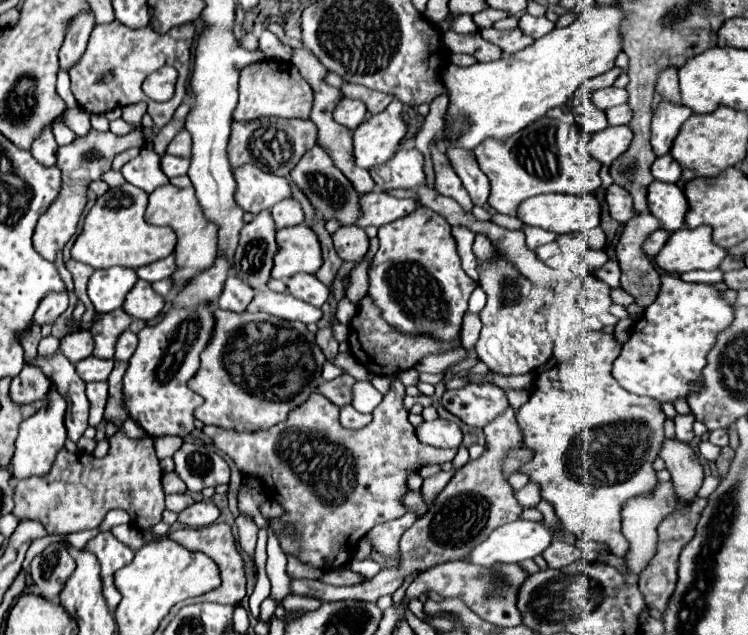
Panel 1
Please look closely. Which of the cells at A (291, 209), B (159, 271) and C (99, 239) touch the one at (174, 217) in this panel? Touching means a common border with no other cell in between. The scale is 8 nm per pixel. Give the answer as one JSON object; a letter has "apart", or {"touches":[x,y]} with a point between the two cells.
{"A":"apart","B":{"touches":[175,263]},"C":{"touches":[160,225]}}

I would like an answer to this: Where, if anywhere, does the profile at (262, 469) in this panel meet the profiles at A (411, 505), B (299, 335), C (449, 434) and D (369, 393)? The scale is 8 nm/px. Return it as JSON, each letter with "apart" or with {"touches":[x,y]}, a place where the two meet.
{"A":{"touches":[402,503]},"B":{"touches":[263,428]},"C":{"touches":[431,445]},"D":{"touches":[377,404]}}

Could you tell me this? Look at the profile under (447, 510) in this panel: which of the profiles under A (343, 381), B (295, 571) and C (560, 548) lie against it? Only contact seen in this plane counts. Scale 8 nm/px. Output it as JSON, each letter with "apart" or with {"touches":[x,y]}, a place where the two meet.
{"A":"apart","B":{"touches":[304,578]},"C":"apart"}

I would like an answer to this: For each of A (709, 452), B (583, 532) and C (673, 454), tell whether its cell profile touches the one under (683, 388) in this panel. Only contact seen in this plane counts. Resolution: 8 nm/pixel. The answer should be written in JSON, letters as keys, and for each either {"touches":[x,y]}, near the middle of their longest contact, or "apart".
{"A":"apart","B":{"touches":[624,387]},"C":"apart"}

